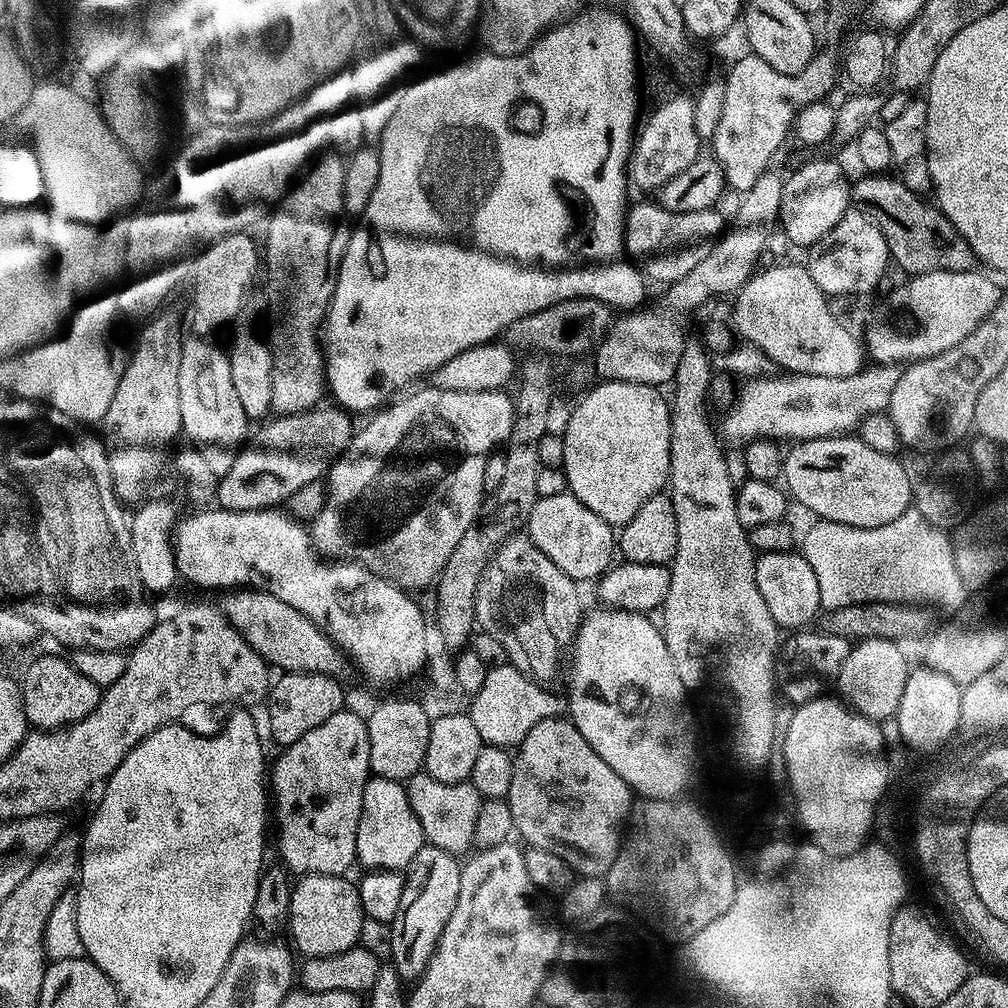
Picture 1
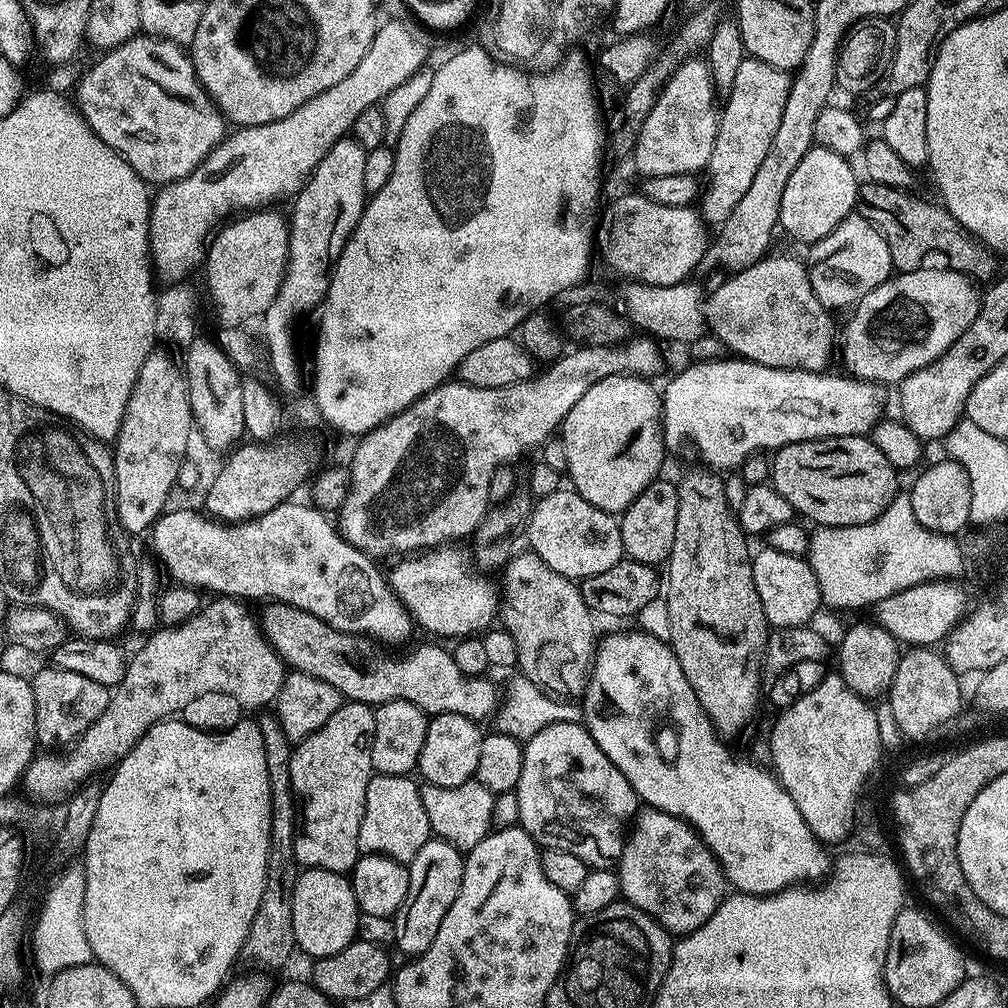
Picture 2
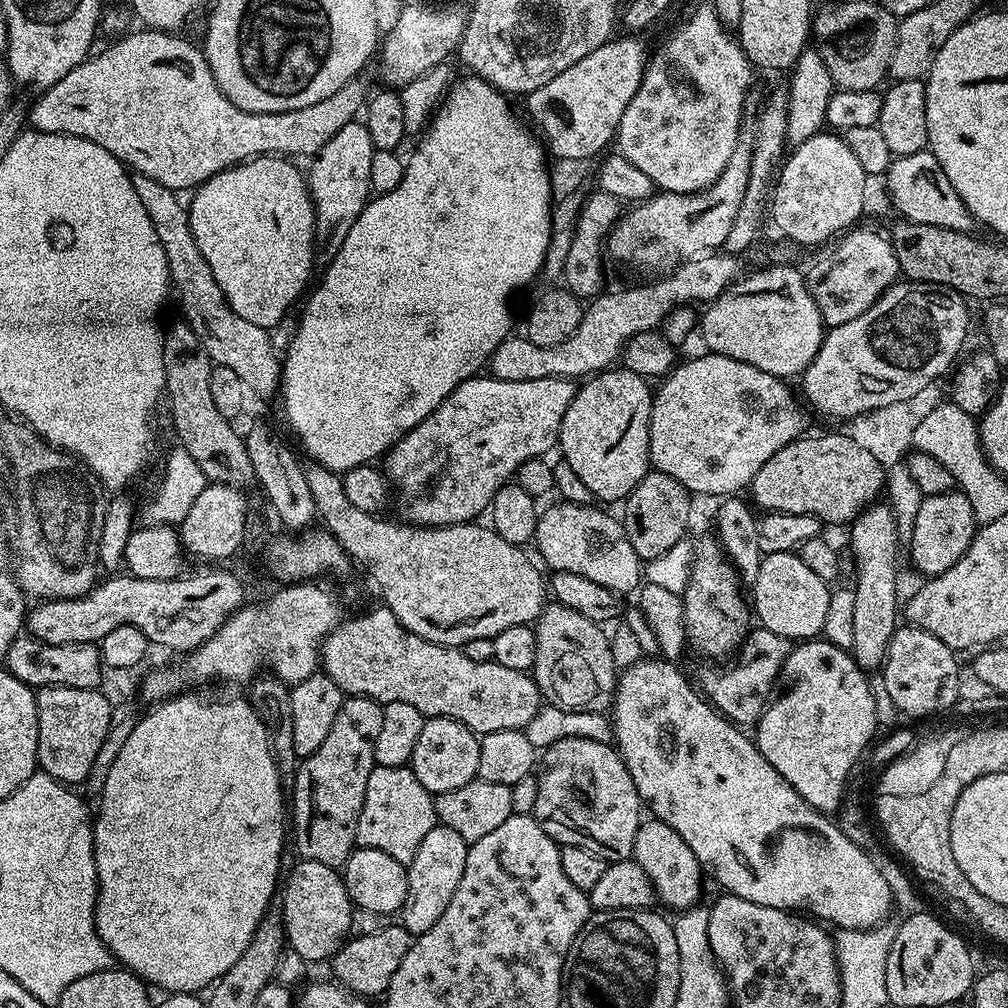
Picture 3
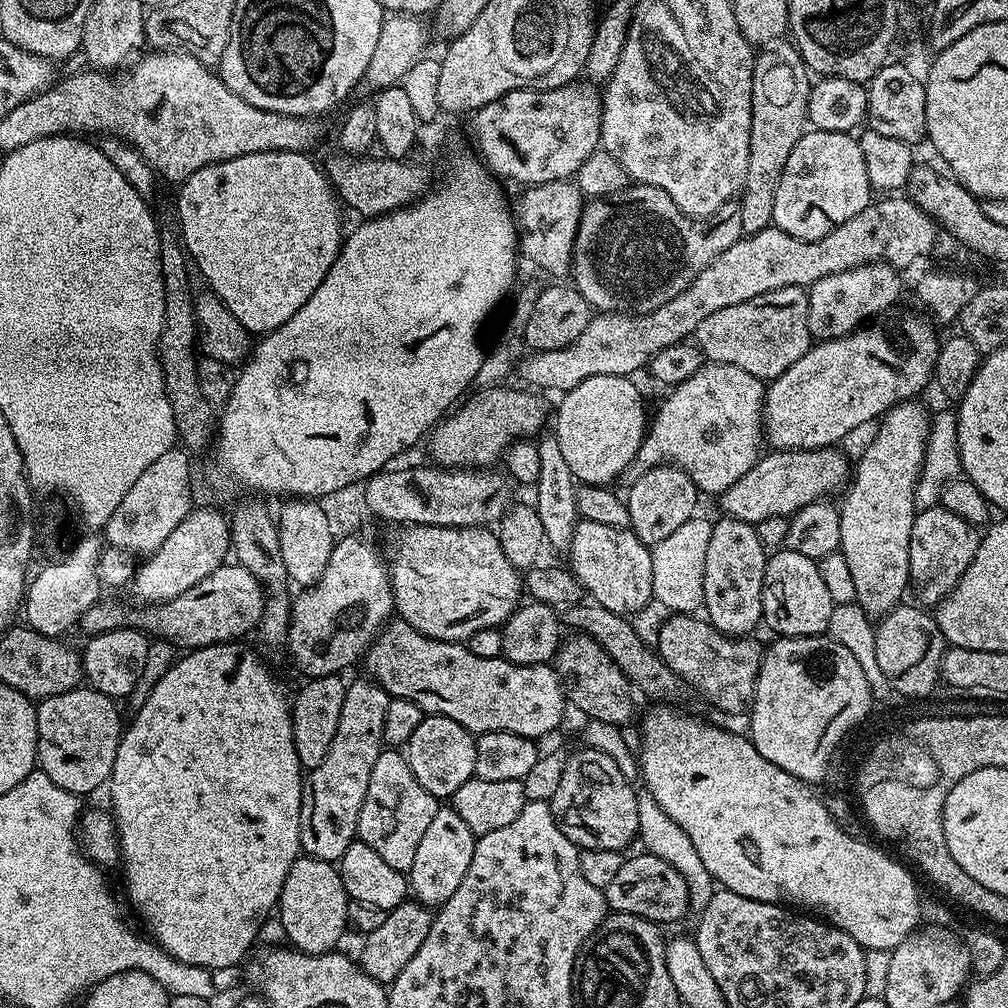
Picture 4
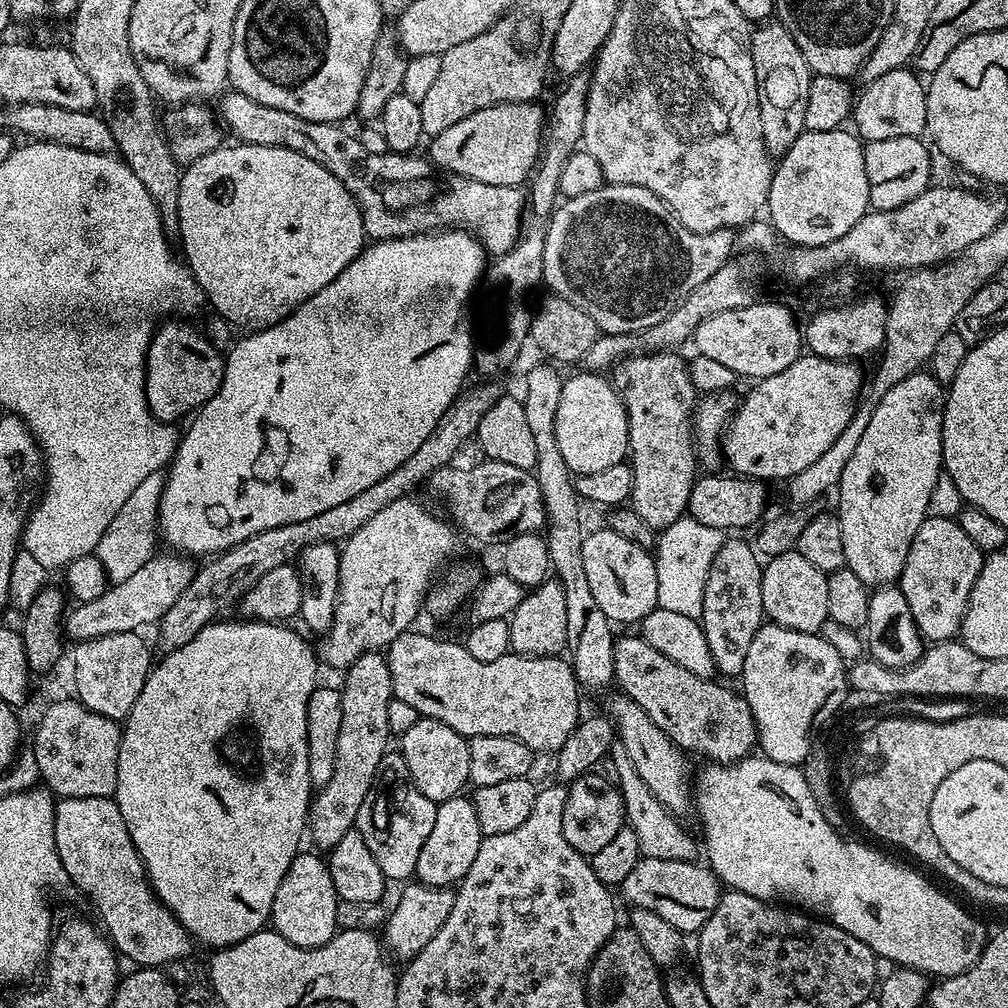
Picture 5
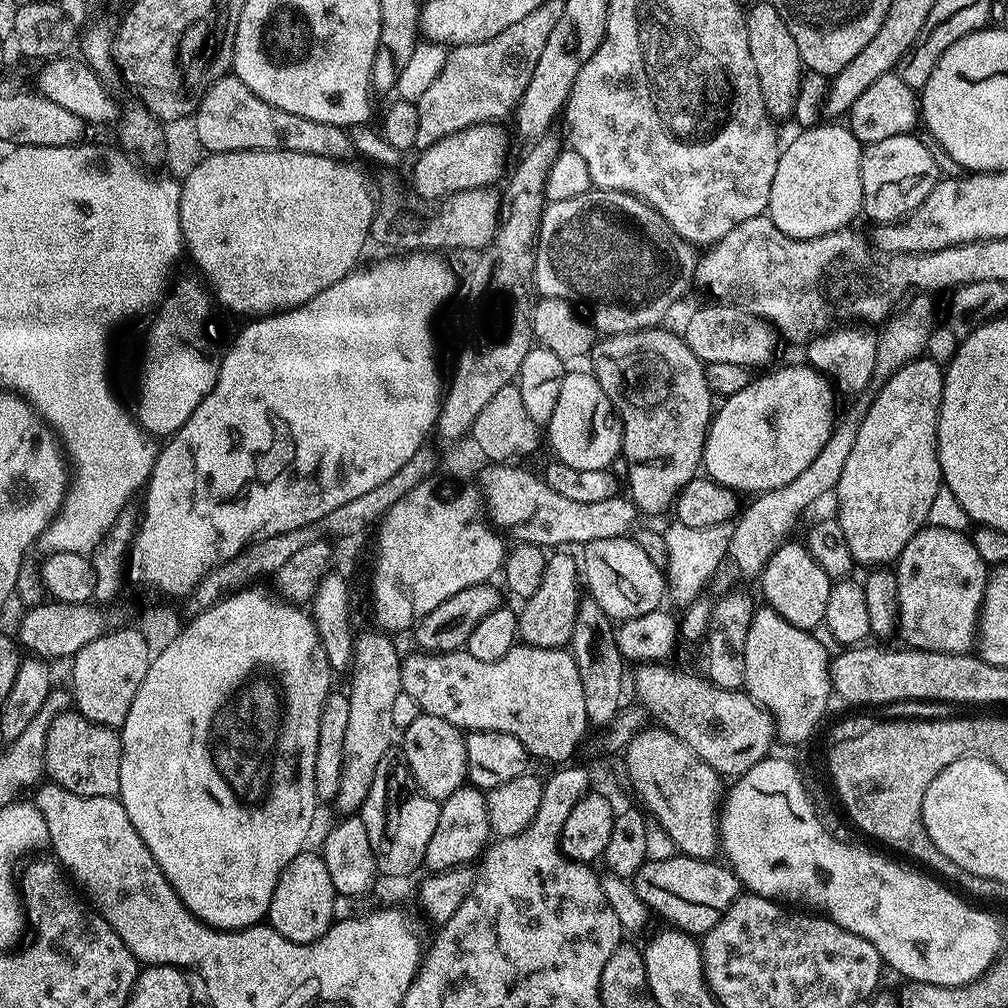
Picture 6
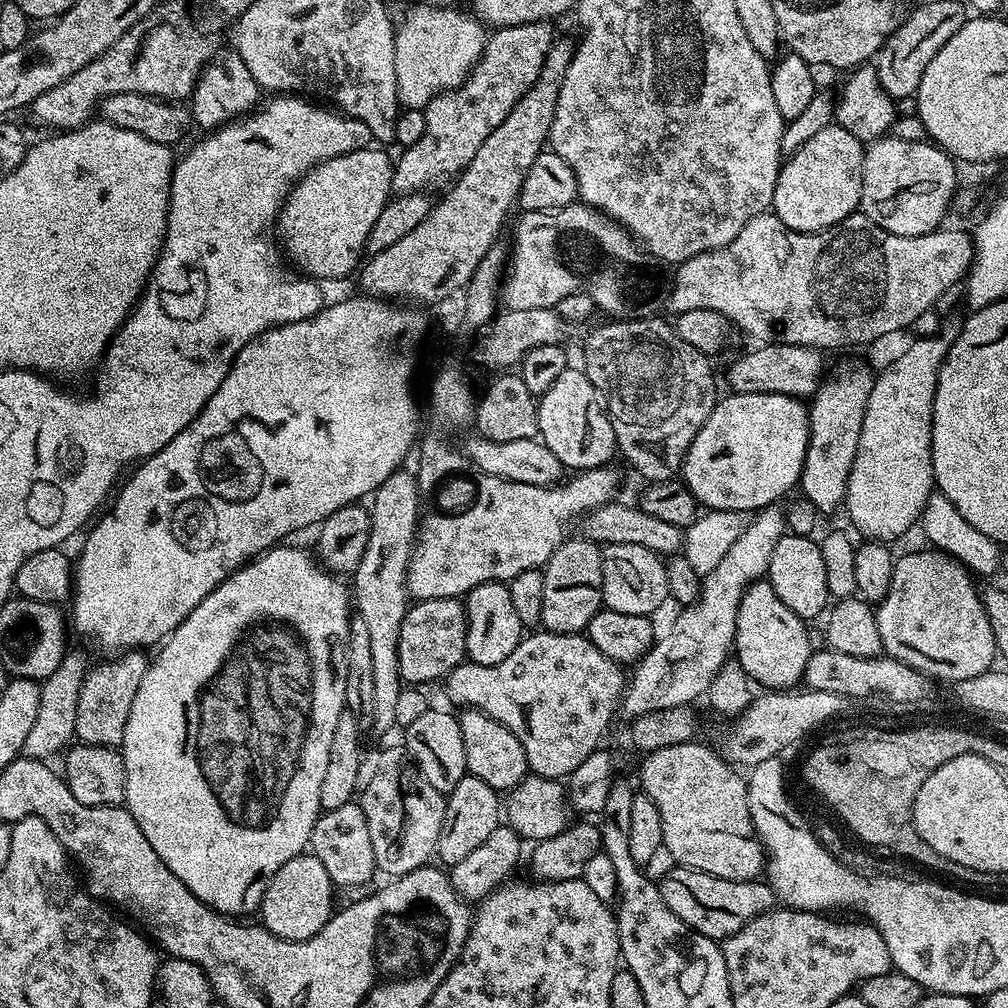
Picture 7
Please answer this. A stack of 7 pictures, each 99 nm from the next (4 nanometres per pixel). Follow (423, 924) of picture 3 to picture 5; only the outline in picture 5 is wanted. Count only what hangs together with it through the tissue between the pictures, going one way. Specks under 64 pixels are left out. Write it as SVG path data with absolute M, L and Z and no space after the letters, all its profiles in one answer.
M467 795L439 801L434 814L434 827L418 854L415 879L430 888L452 888L459 885L478 855L478 846L484 837L484 832L478 826L478 814Z

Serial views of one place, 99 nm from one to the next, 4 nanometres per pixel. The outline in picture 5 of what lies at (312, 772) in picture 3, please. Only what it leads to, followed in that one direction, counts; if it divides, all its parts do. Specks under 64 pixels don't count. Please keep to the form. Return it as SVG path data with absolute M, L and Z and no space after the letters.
M383 651L362 654L343 673L342 727L338 733L338 754L334 758L334 774L324 788L313 795L312 807L308 810L307 831L310 840L320 850L330 850L342 838L342 834L356 827L358 810L374 782L378 762L389 751L390 733L386 722L386 706L394 699L392 675L387 655Z

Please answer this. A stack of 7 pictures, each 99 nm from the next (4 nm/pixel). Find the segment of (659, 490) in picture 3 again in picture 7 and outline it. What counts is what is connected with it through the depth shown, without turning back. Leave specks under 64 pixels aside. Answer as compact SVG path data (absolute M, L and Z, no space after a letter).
M637 318L634 320L617 320L615 322L604 322L600 329L589 338L584 344L584 364L582 363L582 371L588 375L590 382L596 387L597 392L602 397L602 403L607 411L608 420L612 423L612 429L616 435L616 447L619 455L624 455L626 459L632 463L632 468L640 476L645 476L648 482L665 482L672 475L679 473L684 467L684 455L688 452L688 448L694 442L694 438L698 434L698 430L702 430L702 426L706 422L706 418L710 418L710 414L714 410L718 393L716 393L716 376L712 373L713 361L704 353L694 350L694 346L690 346L690 342L682 342L682 338L678 338L678 334L671 323L663 324L660 320L648 320L649 318Z

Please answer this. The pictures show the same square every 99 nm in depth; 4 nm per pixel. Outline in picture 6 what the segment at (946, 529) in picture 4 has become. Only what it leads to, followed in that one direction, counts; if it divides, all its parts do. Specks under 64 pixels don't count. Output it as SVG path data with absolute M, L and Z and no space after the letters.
M925 526L921 528L906 550L894 562L894 571L898 578L898 636L909 648L941 652L958 656L973 651L978 640L980 608L984 605L984 591L988 585L990 565L982 562L982 554L974 546L972 536L956 529L942 530Z

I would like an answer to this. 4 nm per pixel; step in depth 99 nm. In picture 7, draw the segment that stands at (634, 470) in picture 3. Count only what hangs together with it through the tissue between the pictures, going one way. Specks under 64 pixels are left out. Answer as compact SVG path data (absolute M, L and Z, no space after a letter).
M569 366L562 374L558 374L558 382L550 386L544 395L539 397L536 413L538 414L539 439L563 462L565 469L583 470L585 468L602 468L617 451L616 435L612 423L608 420L607 411L602 403L602 397L590 378L579 367Z

